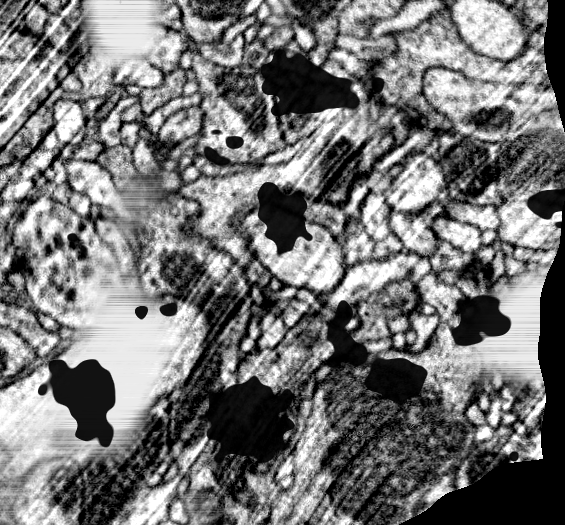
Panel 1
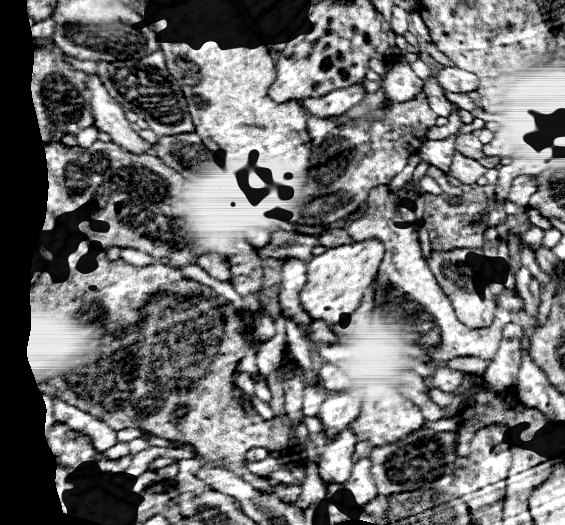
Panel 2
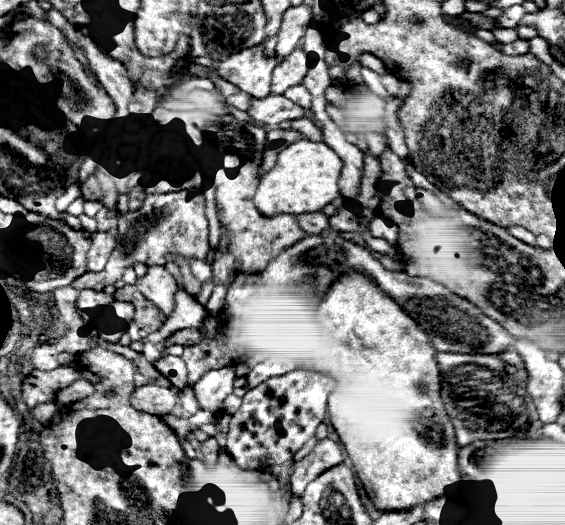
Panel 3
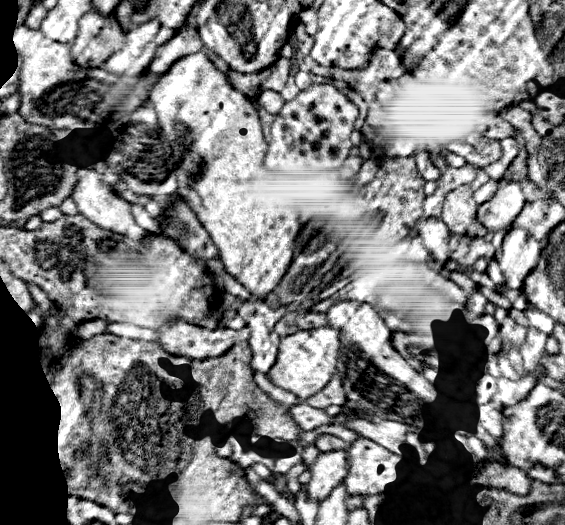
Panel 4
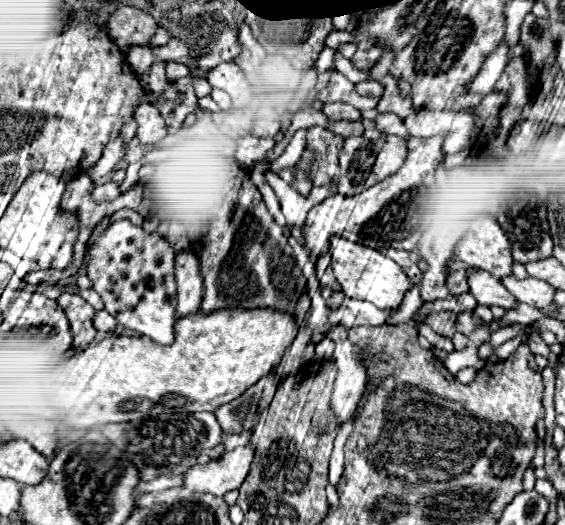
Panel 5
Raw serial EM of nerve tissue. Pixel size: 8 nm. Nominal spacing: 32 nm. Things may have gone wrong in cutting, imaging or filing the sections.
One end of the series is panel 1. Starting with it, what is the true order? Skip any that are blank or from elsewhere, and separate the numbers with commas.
1, 3, 2, 5, 4

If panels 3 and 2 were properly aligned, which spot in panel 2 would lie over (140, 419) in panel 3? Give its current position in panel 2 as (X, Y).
(467, 62)

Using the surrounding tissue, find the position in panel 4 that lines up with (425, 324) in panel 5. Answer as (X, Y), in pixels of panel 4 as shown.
(268, 411)

